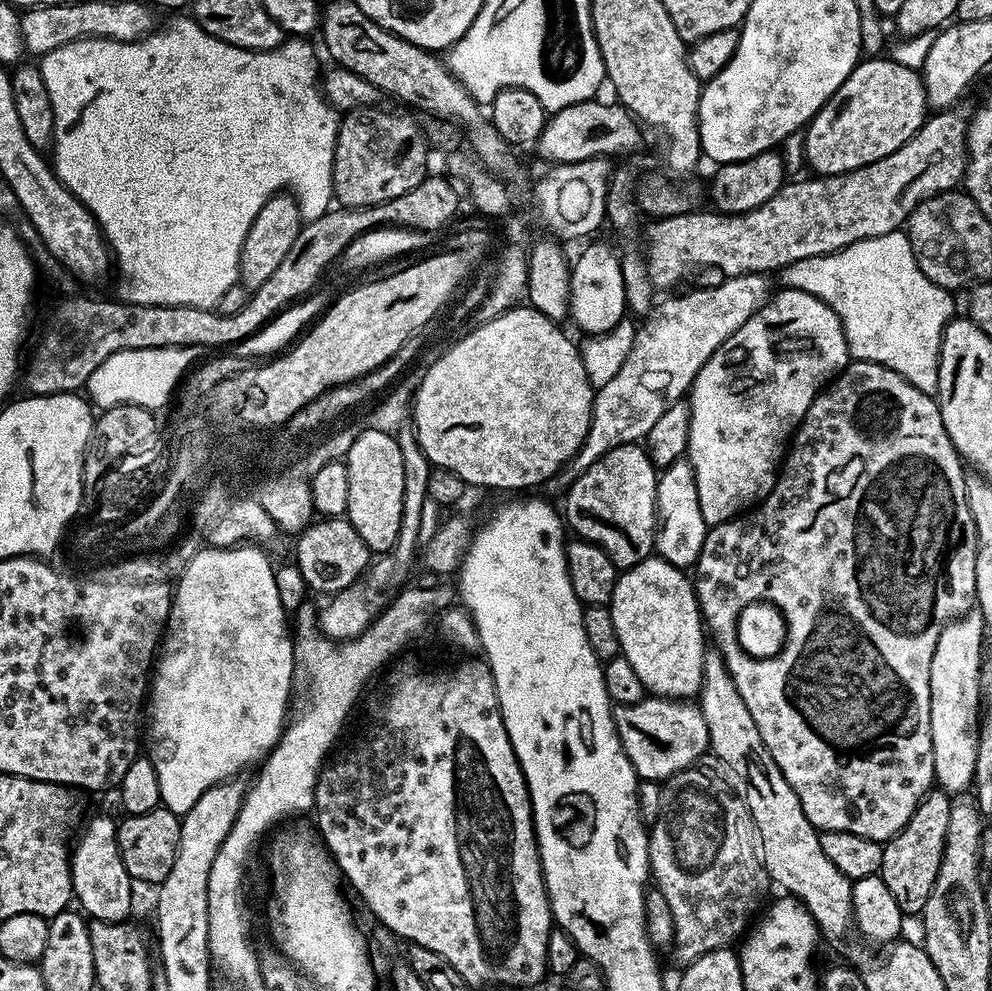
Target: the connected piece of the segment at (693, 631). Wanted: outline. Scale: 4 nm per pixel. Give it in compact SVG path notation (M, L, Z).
M653 554L632 568L623 569L617 575L614 603L611 605L620 650L626 662L634 666L645 693L665 696L668 700L688 700L695 697L702 682L706 625L700 614L700 604L696 600L693 581L684 576L687 575L681 569Z

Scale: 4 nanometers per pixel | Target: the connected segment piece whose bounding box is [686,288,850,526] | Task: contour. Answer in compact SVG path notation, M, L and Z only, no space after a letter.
M784 288L777 291L768 303L762 305L753 316L746 318L746 322L742 322L742 326L738 326L738 330L734 330L734 334L730 334L730 338L726 338L726 342L722 342L722 346L714 350L714 354L710 354L706 366L698 370L690 389L692 417L690 418L690 438L686 453L686 459L694 466L694 478L698 486L698 506L702 506L702 518L709 526L732 520L749 511L768 495L770 489L776 485L778 469L786 455L786 449L796 429L804 421L805 414L808 413L810 406L825 385L835 380L849 363L848 339L844 337L844 327L838 314L834 314L834 310L830 310L830 306L826 306L826 302L822 302L817 296L806 294L797 288Z

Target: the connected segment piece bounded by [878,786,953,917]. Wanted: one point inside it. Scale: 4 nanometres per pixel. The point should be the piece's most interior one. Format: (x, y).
(910, 861)

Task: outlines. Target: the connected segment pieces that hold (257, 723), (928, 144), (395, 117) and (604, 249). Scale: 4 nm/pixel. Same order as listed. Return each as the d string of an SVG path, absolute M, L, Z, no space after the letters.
M237 546L235 548L201 547L196 557L184 568L184 573L174 584L172 612L168 615L168 627L162 637L162 651L154 664L150 676L150 699L146 704L146 736L152 741L148 744L147 759L151 760L158 774L160 804L171 810L174 815L184 817L206 794L206 790L215 784L229 781L235 772L246 767L252 760L265 757L275 748L281 733L286 727L284 715L288 712L288 695L294 690L292 670L292 642L290 624L284 621L284 604L280 601L280 588L276 585L276 576L272 573L272 564L268 561L267 551L256 546Z
M940 110L929 115L914 138L878 162L870 162L858 170L837 176L793 179L785 183L778 194L770 198L770 202L762 202L762 206L743 212L740 216L730 216L715 210L693 210L657 219L648 228L648 244L652 247L650 271L653 289L673 288L673 293L683 294L694 288L713 288L723 280L748 276L752 272L772 274L802 258L825 256L828 252L837 252L839 248L859 240L878 238L882 234L903 229L909 214L919 206L921 200L929 200L940 192L953 191L963 181L964 170L968 167L968 120L956 111Z
M373 106L353 110L340 121L340 133L336 139L334 170L332 171L332 190L335 199L345 208L365 208L398 198L414 186L418 186L429 175L428 151L430 145L422 128L416 125L412 116L404 112L391 112L385 106Z
M592 244L574 260L570 316L584 334L608 332L626 316L626 290L622 278L621 257L608 244Z

